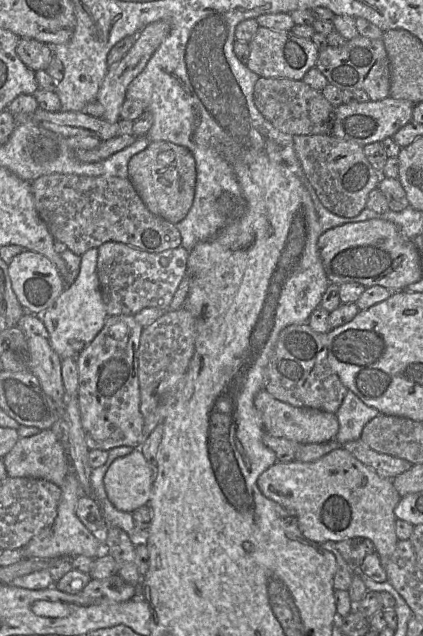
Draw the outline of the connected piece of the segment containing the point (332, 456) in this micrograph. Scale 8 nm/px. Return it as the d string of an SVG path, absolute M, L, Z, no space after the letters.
M342 446L312 462L276 461L257 479L264 496L293 513L304 537L322 543L349 537L365 537L372 541L382 567L395 550L394 508L401 499L392 480L379 476Z

